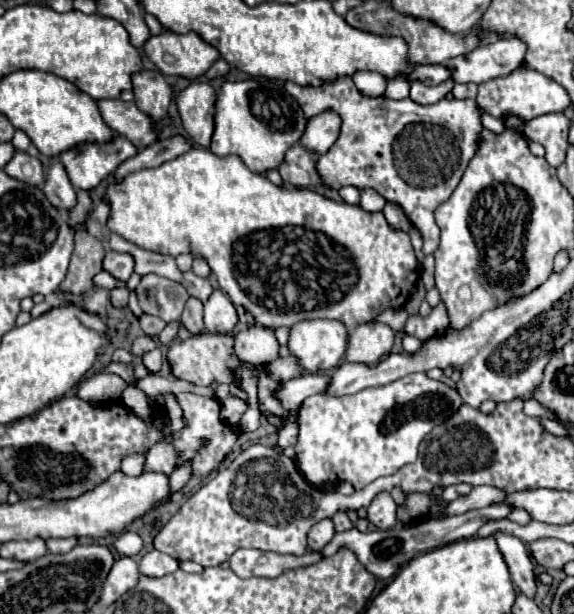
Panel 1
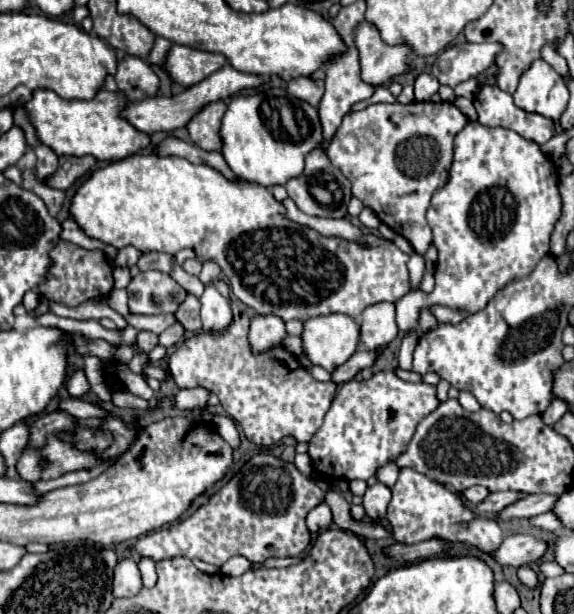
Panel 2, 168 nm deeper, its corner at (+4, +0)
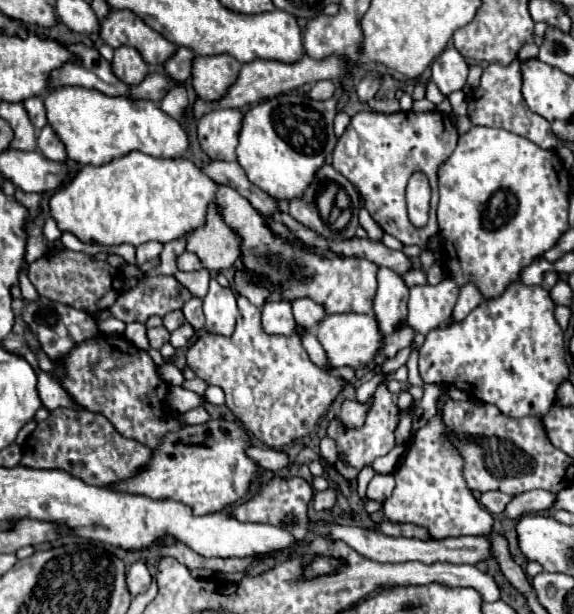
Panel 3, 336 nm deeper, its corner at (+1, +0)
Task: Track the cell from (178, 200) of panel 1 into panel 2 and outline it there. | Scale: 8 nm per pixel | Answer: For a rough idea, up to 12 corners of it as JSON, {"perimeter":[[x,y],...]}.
{"perimeter":[[178,156],[96,168],[70,216],[114,248],[216,260],[284,322],[360,320],[408,254],[324,238]]}

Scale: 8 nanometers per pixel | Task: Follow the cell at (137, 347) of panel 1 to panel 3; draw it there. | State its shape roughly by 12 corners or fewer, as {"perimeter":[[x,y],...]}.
{"perimeter":[[149,328],[147,340],[151,348],[161,348],[169,342],[169,332],[163,328]]}

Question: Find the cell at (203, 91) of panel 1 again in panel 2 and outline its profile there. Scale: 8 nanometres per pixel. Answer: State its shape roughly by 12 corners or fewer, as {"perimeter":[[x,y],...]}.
{"perimeter":[[226,102],[208,104],[188,122],[192,142],[206,152],[222,150]]}

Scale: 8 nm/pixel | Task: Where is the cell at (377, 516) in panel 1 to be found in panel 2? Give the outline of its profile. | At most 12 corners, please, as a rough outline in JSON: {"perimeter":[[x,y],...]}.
{"perimeter":[[368,486],[364,508],[372,520],[386,516],[390,488]]}

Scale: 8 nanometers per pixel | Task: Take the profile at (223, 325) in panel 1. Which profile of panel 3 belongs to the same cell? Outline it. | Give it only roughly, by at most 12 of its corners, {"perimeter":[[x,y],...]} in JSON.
{"perimeter":[[215,278],[203,298],[207,332],[231,336],[237,302]]}

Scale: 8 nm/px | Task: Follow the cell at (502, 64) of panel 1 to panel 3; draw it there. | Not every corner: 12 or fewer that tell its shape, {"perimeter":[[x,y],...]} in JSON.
{"perimeter":[[447,48],[431,66],[443,96],[461,90],[469,64]]}

